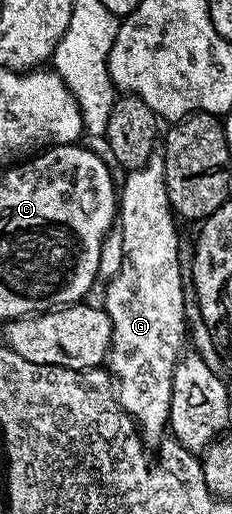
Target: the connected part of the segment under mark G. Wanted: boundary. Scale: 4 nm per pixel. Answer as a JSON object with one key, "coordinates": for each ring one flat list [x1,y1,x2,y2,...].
{"coordinates":[[156,155,150,157,140,169,130,170,126,174,127,177,122,178,121,194,119,198,119,208,117,210,117,226,121,229,124,235,124,259,123,266,115,277,110,278,106,282,105,290,107,294,106,311,111,320,113,327,113,335,111,336,111,352,109,354,109,373,113,378,114,384,117,386,117,400,119,406,132,417,139,426,139,432,144,442,159,443,164,440,165,430,168,428,171,420,171,396,173,395,173,371,175,364,178,363,183,349,183,336,187,333,187,313,183,310,183,277,185,281,185,269,179,266,179,233,175,230,175,221,177,222,176,214,169,203,169,195,165,187,165,167,163,166,162,156]]}

